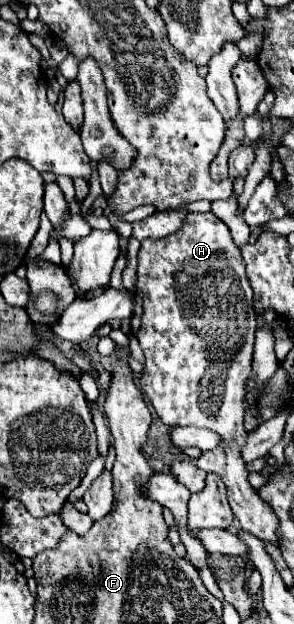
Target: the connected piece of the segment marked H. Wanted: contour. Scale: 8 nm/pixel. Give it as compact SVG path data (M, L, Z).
M188 212L180 230L160 240L144 240L138 252L138 280L134 288L132 334L144 350L144 374L140 378L142 392L154 406L160 420L168 426L200 426L220 434L216 450L202 452L198 466L222 478L228 490L228 502L240 526L260 540L278 546L276 512L256 494L248 482L248 464L240 458L240 450L248 438L244 430L244 394L250 376L252 342L256 332L256 312L252 306L252 288L244 270L240 248L230 238L228 226L210 212Z

